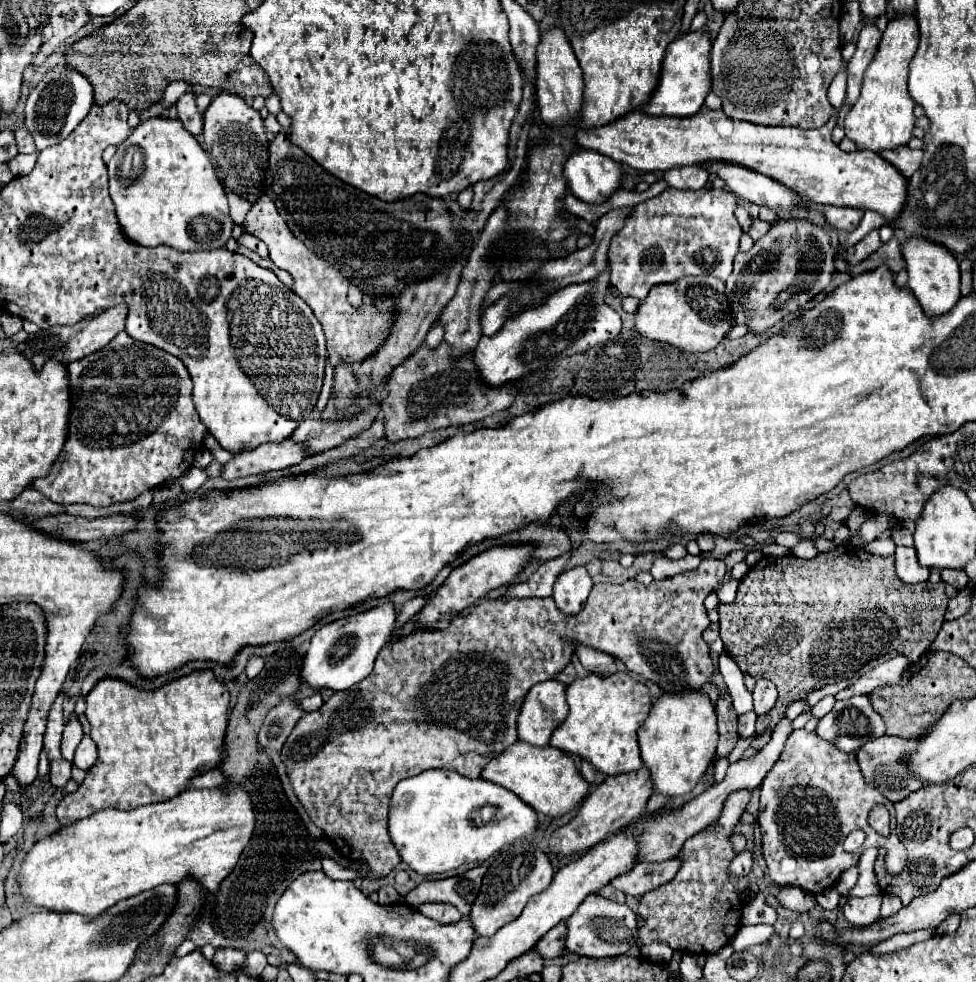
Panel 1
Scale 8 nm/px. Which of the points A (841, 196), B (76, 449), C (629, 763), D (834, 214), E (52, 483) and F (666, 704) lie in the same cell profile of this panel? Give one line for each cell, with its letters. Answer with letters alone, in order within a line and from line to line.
A
B E
C
D
F

